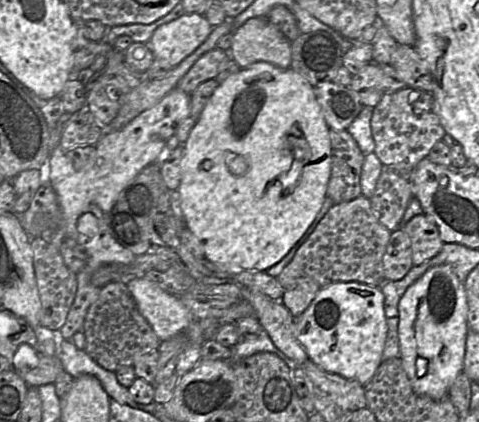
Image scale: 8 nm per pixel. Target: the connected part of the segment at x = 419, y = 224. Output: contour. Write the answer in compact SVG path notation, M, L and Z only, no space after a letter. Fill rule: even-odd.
M424 213L412 217L400 228L410 238L413 266L435 257L444 245L437 225Z

